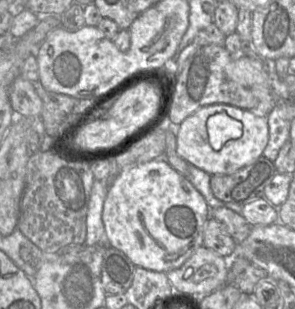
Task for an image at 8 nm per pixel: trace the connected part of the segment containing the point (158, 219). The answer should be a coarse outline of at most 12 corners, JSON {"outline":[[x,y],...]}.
{"outline":[[161,157],[119,173],[102,221],[136,267],[203,245],[209,208]]}

